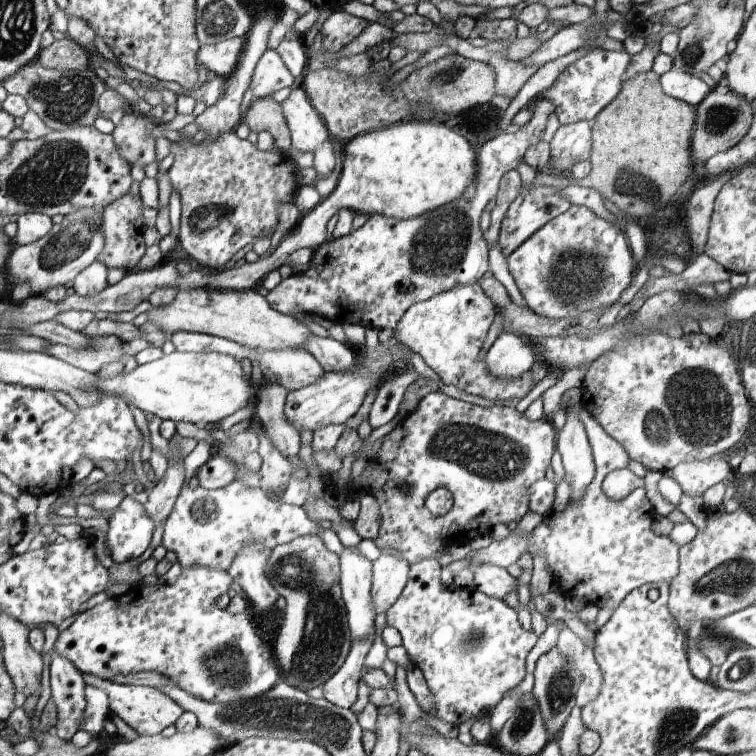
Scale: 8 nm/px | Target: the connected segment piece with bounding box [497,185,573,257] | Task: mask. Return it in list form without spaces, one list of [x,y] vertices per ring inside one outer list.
[[[535,186],[532,190],[522,190],[520,196],[512,202],[500,227],[498,244],[502,248],[504,256],[515,252],[523,242],[526,242],[537,230],[540,230],[547,222],[570,209],[573,204],[560,192],[554,192],[549,186]]]

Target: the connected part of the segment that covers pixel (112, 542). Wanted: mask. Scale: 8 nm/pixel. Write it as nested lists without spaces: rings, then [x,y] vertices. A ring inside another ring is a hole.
[[[124,497],[108,518],[106,548],[114,563],[125,563],[142,556],[150,546],[154,522],[144,506],[133,497]]]

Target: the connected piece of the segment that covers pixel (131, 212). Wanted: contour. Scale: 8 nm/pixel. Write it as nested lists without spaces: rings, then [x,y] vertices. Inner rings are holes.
[[[136,182],[128,190],[128,194],[124,194],[122,198],[118,198],[111,205],[102,207],[102,224],[100,230],[104,234],[104,248],[96,258],[107,269],[124,269],[127,272],[136,270],[136,265],[144,252],[146,252],[146,244],[144,244],[144,222],[142,222],[142,200],[140,200],[140,183]]]

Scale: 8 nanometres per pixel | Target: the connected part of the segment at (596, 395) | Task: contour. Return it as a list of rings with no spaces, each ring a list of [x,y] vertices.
[[[698,332],[678,338],[648,334],[622,342],[591,364],[584,374],[581,392],[584,409],[592,418],[623,446],[630,459],[637,460],[650,472],[657,472],[657,476],[680,462],[703,460],[730,451],[742,440],[752,418],[753,404],[730,352]]]

